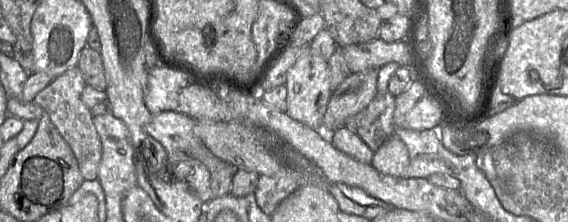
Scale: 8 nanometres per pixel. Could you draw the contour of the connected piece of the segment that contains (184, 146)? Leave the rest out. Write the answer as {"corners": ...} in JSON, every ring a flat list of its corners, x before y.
{"corners":[[163,111,152,115,145,131,167,151,182,151,189,156,197,156,206,146,193,131,195,122,186,114]]}

